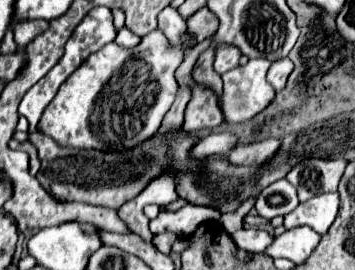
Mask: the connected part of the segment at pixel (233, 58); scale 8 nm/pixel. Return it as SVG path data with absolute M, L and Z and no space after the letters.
M220 46L218 52L216 52L216 60L214 60L214 70L218 74L224 74L232 68L238 66L238 60L240 60L240 50L234 48L234 46Z

